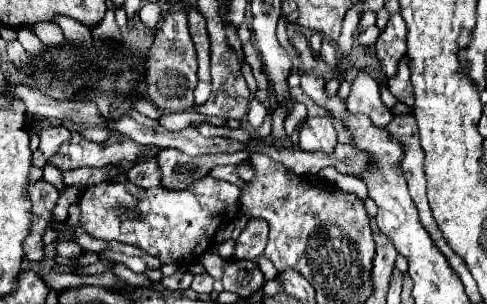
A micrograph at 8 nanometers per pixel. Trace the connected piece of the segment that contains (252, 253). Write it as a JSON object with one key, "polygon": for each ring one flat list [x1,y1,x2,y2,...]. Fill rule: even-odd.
{"polygon":[[250,219,242,235,236,239,234,259,254,261,264,253,268,241,268,223,264,219]]}

